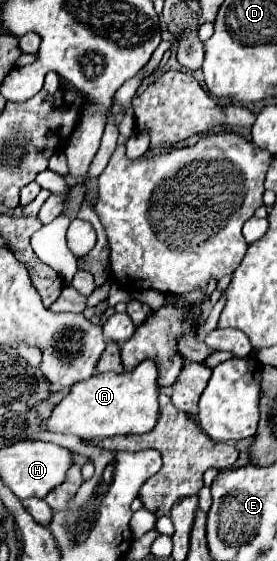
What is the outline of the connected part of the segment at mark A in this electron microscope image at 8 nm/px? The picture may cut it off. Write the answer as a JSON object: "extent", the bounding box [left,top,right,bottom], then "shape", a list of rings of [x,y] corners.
{"extent":[48,360,158,438],"shape":[[[144,360],[132,372],[94,374],[72,386],[70,394],[56,406],[48,418],[50,432],[74,434],[80,438],[112,438],[150,432],[158,422],[158,368],[152,360]]]}

